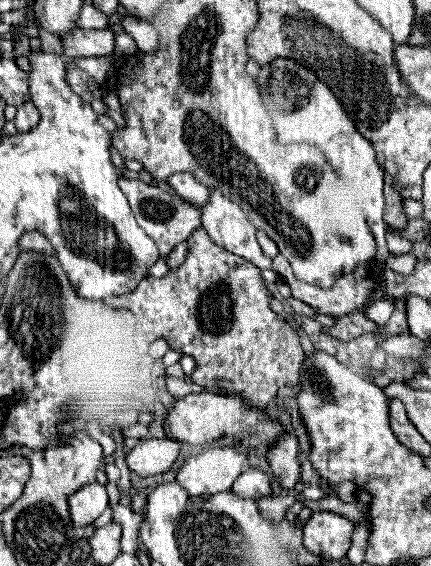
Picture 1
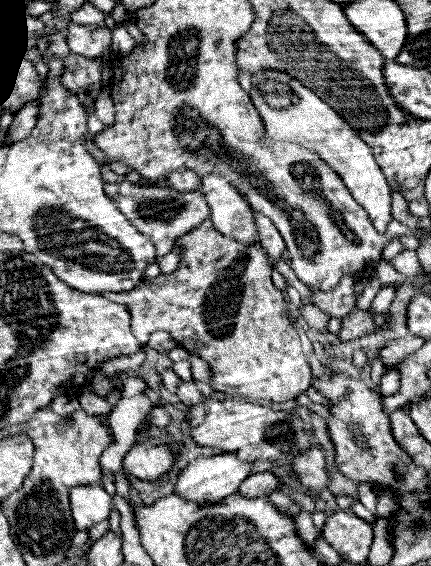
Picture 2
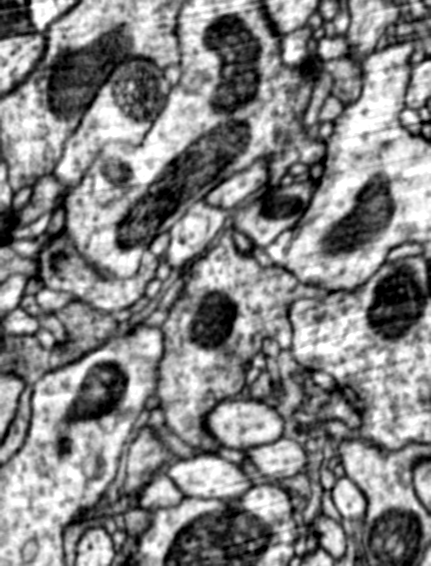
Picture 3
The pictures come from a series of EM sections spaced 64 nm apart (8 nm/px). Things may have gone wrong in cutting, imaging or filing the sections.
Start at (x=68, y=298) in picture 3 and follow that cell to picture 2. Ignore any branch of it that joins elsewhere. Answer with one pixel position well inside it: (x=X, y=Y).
(x=382, y=305)

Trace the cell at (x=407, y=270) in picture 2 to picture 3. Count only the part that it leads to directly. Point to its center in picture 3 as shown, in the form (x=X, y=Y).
(x=27, y=248)

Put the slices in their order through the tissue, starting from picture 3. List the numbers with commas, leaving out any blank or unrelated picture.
3, 1, 2

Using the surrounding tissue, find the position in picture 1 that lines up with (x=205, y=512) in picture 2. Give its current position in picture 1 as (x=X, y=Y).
(x=194, y=506)

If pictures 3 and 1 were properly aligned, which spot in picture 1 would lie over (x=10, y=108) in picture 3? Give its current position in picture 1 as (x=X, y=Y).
(x=430, y=119)

